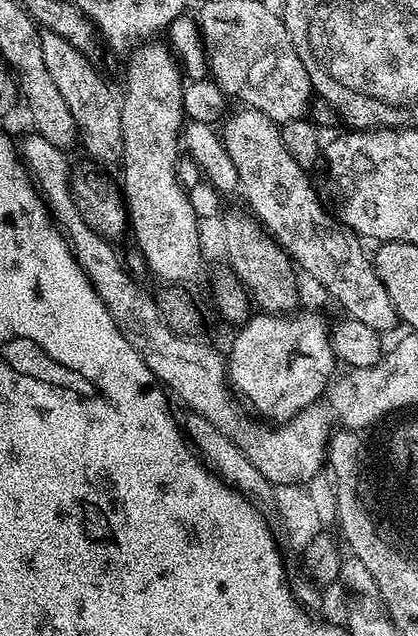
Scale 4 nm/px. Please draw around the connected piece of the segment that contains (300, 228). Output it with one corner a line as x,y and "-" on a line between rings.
247,107
240,110
242,111
234,114
231,112
225,118
227,121
224,127
221,126
220,136
225,143
225,150
236,166
241,194
245,195
253,216
289,254
297,268
316,279
336,299
351,320
367,324
380,335
387,335
392,329
399,328
398,312
392,306
392,299
375,271
369,252
366,253
362,245
363,240
343,221
335,216
333,218
326,211
313,188
311,174
296,163
296,159
289,154
288,147
284,146
281,126
258,110

